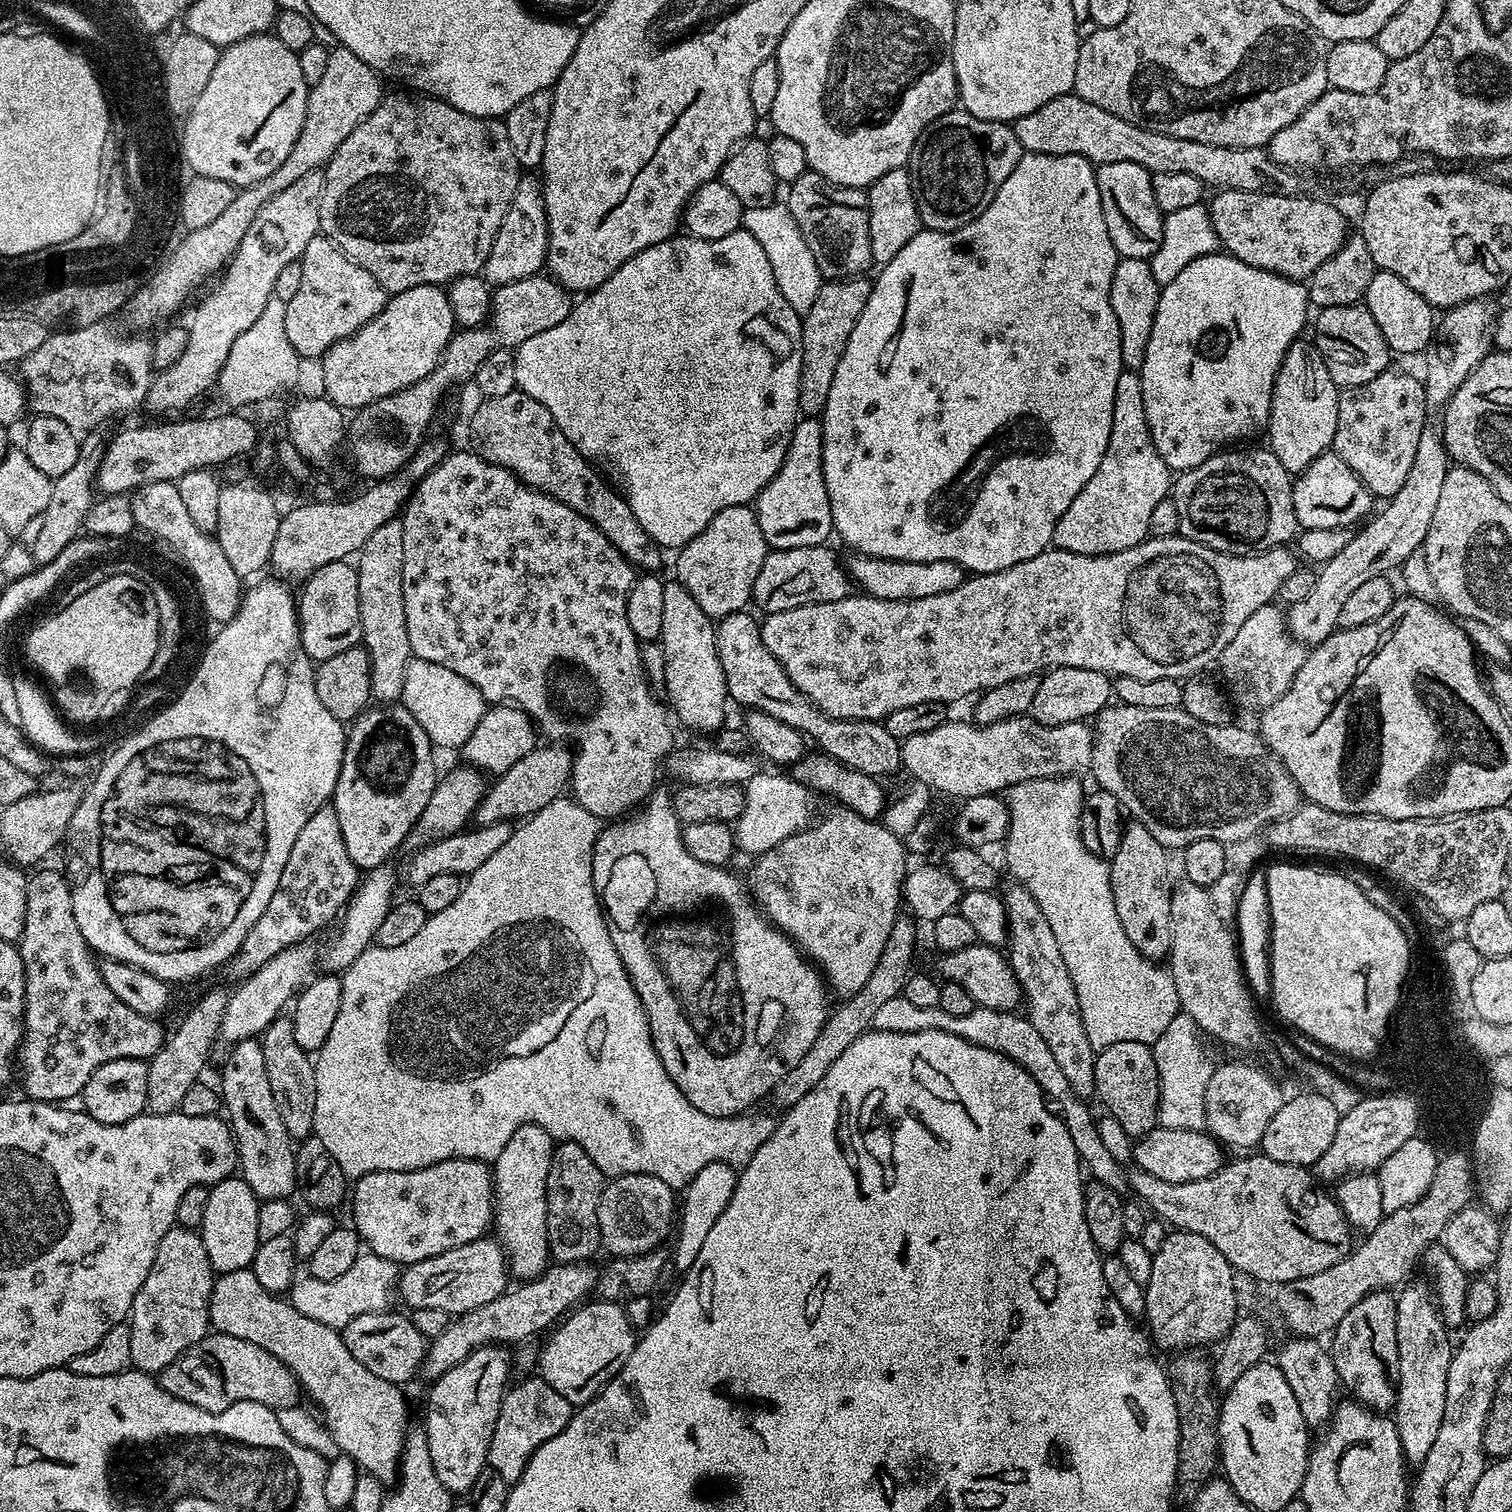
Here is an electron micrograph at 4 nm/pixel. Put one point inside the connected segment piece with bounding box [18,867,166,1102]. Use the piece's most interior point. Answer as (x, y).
(73, 1023)

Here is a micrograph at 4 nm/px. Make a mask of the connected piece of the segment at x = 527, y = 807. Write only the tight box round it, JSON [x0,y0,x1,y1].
[474,742,573,825]

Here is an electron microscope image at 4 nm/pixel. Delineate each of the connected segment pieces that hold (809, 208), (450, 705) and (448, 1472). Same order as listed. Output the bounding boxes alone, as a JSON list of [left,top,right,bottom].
[[786,171,873,281],[401,657,487,748],[422,1346,514,1494]]

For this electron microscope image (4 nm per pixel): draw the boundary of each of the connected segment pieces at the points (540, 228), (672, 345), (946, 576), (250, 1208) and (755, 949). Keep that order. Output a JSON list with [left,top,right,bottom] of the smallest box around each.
[[482,175,548,286],[515,230,802,550],[846,554,966,600],[199,1174,261,1273],[592,791,829,1118]]

